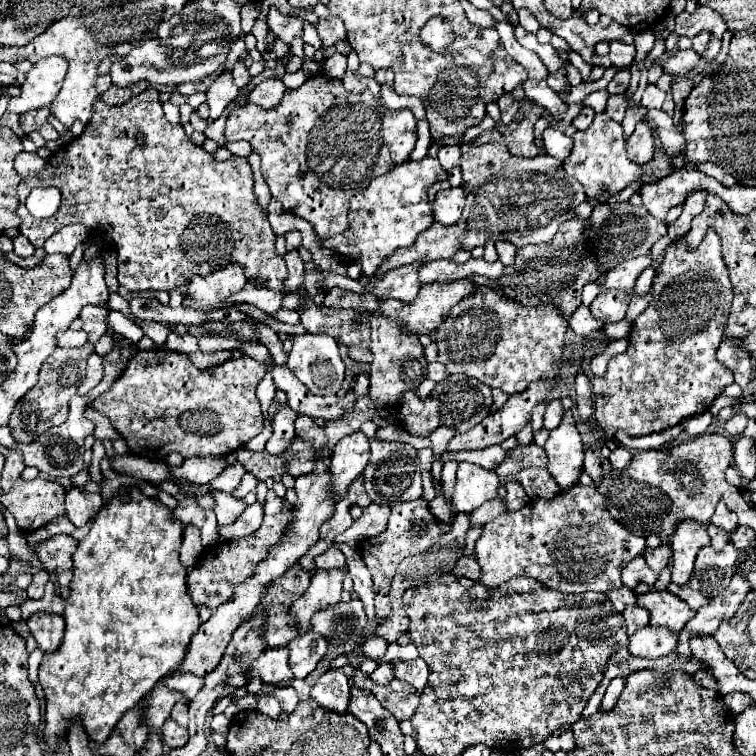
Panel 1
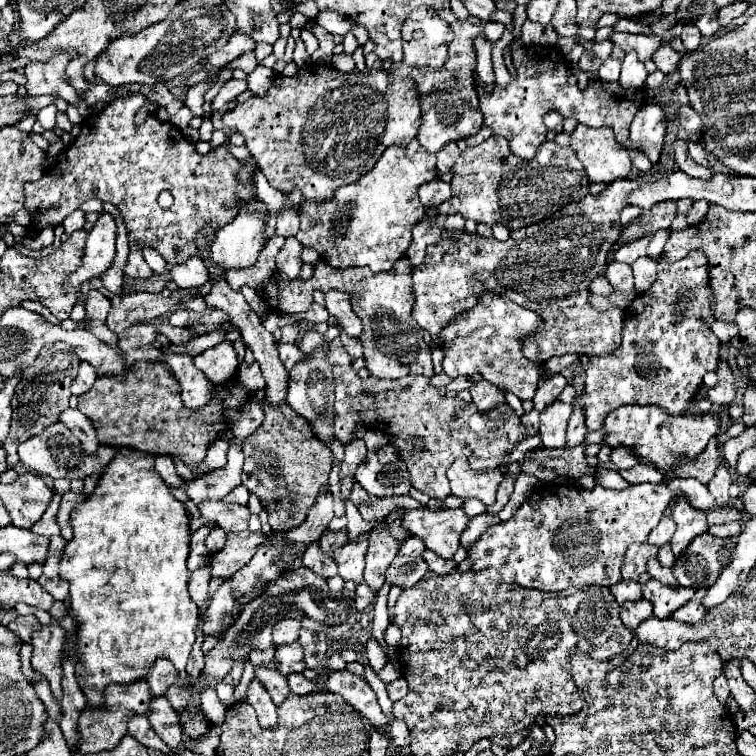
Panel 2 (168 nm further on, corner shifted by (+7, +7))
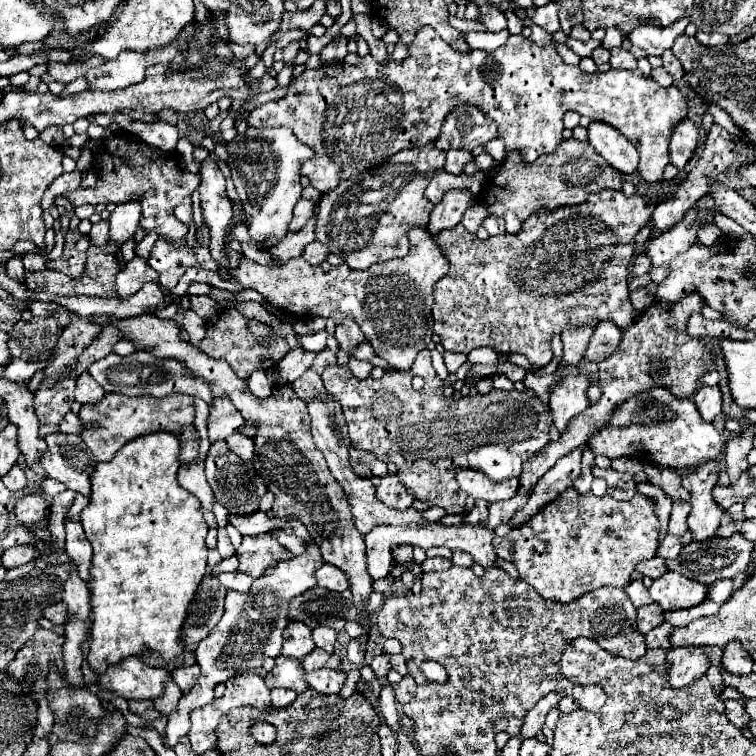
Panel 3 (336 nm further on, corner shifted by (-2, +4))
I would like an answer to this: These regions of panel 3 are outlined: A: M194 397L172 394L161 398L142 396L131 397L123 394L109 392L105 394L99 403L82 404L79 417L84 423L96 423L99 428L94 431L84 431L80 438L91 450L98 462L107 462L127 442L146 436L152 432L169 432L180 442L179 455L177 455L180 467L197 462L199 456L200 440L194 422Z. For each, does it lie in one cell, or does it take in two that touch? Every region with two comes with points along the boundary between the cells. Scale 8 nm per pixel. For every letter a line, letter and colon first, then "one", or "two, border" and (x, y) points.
A: one

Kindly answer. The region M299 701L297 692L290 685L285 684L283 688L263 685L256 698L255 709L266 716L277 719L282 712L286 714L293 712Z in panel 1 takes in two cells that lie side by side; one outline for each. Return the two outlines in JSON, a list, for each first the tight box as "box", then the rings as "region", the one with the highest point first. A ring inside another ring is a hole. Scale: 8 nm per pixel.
[{"box":[259,684,300,714],"region":[[[285,684],[283,688],[274,688],[271,685],[263,685],[259,694],[276,696],[279,705],[281,705],[282,712],[285,712],[286,714],[293,712],[300,701],[294,688],[291,688],[291,686],[287,684]]]},{"box":[255,695,282,719],"region":[[[260,695],[256,698],[255,709],[258,712],[271,716],[273,719],[277,719],[282,714],[281,705],[273,695]]]}]

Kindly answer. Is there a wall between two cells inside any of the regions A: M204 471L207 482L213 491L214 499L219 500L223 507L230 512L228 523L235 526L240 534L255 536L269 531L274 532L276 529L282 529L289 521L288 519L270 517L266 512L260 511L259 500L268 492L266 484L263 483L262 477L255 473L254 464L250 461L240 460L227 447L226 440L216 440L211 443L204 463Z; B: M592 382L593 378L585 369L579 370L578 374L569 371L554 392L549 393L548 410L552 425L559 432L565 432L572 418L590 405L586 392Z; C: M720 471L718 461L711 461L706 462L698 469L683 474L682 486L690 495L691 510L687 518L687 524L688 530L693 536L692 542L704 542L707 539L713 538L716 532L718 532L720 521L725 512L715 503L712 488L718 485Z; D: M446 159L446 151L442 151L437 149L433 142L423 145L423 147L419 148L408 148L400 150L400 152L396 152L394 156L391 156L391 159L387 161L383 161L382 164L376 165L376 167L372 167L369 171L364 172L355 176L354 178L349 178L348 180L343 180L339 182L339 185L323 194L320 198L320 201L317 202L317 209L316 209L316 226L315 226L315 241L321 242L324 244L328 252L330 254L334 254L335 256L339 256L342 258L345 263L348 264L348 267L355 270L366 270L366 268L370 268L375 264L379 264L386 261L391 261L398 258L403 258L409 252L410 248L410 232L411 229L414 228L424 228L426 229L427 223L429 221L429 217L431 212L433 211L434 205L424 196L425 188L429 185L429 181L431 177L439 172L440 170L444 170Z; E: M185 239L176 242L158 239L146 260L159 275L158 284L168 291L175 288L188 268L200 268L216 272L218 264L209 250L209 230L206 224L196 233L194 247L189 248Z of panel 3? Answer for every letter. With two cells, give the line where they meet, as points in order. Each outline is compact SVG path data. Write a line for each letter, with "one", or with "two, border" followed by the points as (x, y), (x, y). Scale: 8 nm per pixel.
A: two, border (259, 511), (257, 510), (250, 514), (230, 515)
B: one
C: one
D: one
E: one

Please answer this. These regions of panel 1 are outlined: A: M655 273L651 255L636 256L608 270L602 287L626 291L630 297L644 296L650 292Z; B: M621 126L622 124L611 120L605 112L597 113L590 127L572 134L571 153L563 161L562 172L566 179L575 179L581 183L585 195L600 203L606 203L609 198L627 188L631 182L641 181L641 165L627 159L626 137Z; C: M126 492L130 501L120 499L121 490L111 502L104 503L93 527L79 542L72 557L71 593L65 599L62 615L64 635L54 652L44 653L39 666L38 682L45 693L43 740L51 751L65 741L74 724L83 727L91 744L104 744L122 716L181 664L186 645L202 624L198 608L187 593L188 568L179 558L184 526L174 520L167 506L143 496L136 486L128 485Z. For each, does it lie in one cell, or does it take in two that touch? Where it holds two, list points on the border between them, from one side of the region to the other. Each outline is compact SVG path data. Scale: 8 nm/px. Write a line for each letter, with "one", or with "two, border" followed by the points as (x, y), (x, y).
A: two, border (651, 266), (649, 265), (636, 278), (633, 287), (634, 294)
B: one
C: one

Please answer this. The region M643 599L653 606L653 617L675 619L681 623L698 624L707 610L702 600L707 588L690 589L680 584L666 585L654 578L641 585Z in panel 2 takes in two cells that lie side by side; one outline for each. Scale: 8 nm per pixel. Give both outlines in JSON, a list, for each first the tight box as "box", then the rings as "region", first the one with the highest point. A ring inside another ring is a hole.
[{"box":[641,578,695,619],"region":[[[654,578],[641,585],[643,599],[653,606],[653,617],[669,619],[676,609],[682,608],[694,596],[695,589],[680,584],[666,585]]]},{"box":[671,588,707,624],"region":[[[707,588],[695,590],[694,596],[682,608],[676,609],[671,615],[671,619],[681,623],[698,624],[705,617],[707,610],[702,600],[707,592]]]}]

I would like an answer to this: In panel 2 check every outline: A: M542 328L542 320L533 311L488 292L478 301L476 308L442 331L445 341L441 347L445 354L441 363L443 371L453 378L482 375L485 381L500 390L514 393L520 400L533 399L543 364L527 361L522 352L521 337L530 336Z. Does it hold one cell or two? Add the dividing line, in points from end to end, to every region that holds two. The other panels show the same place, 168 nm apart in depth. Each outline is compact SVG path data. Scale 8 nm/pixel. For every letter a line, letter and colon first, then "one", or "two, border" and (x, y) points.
A: one

